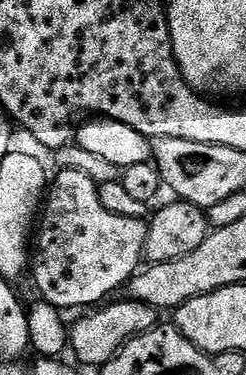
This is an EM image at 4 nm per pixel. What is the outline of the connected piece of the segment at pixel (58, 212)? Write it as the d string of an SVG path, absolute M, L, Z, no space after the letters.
M61 169L59 173L57 178L55 175L51 179L42 203L38 229L34 234L34 253L30 258L30 278L36 281L36 290L43 301L49 302L61 312L79 311L103 303L112 296L107 294L114 293L119 286L120 289L127 287L133 274L141 269L145 261L144 245L148 224L145 219L118 216L102 208L102 200L98 200L98 183L90 180L86 172Z

